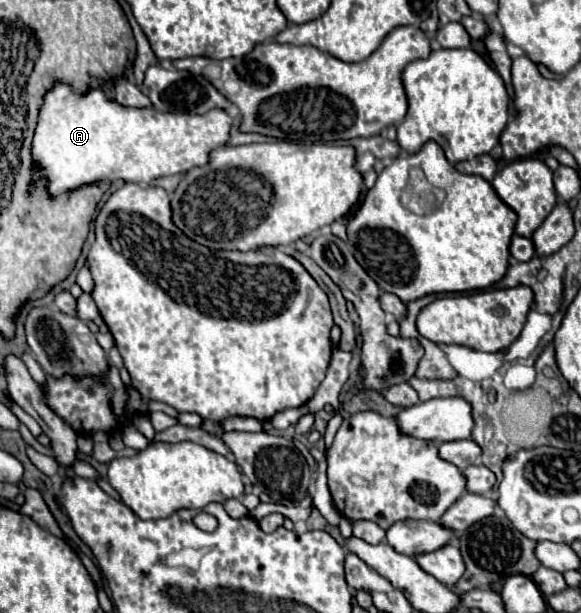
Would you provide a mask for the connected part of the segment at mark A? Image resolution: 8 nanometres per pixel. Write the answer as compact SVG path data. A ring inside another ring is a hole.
M55 85L43 99L39 113L39 123L33 139L33 159L39 175L49 179L49 193L59 195L69 189L77 189L87 183L97 183L99 179L131 181L131 183L151 183L157 177L185 173L193 167L209 163L213 149L227 145L233 119L227 111L213 109L203 115L177 115L159 113L155 109L129 109L115 101L109 101L105 91L99 87L89 89L87 95L75 95L67 85Z

